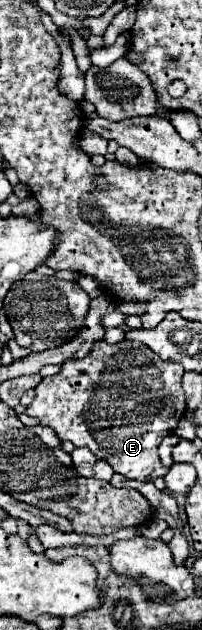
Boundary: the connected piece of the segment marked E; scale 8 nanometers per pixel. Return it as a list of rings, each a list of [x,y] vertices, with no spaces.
[[[121,340],[117,344],[95,342],[91,352],[85,358],[69,358],[61,364],[61,372],[47,376],[35,388],[35,398],[27,406],[27,416],[39,418],[43,426],[49,426],[57,432],[61,440],[69,440],[75,446],[89,448],[99,460],[111,464],[117,474],[123,474],[131,480],[155,480],[167,474],[167,468],[161,464],[157,446],[161,440],[177,428],[177,422],[185,414],[185,396],[181,390],[183,366],[179,362],[161,360],[141,342]]]

